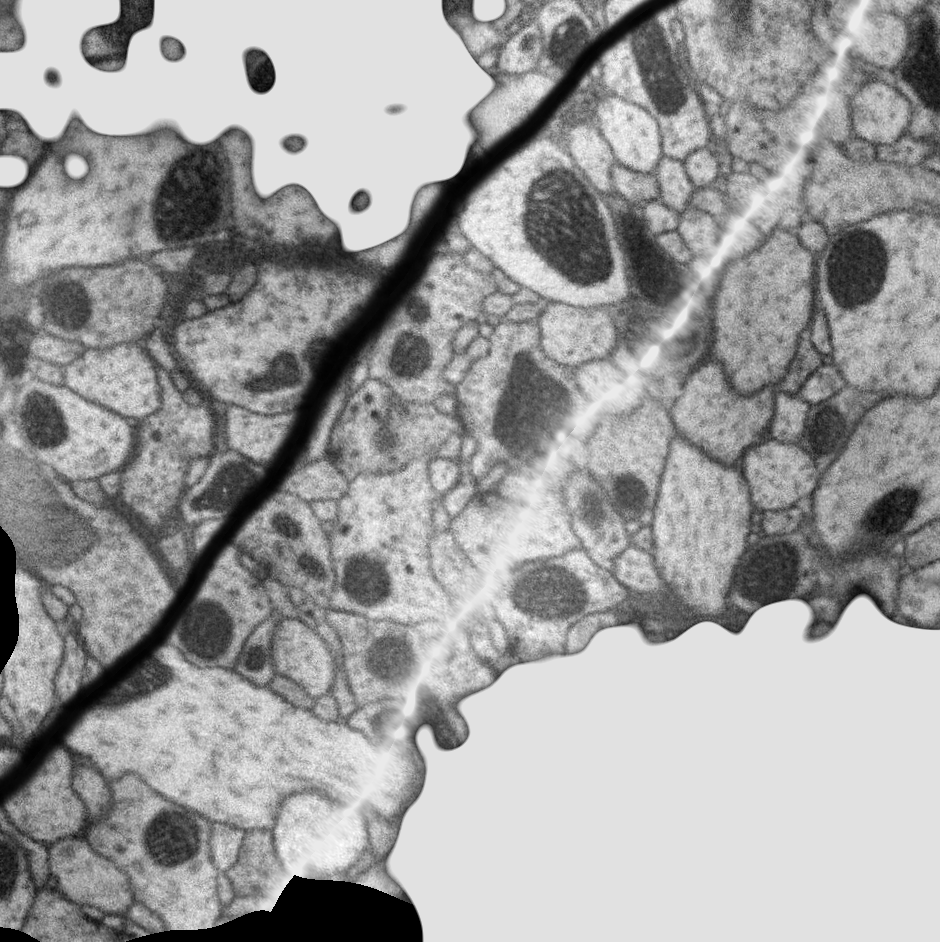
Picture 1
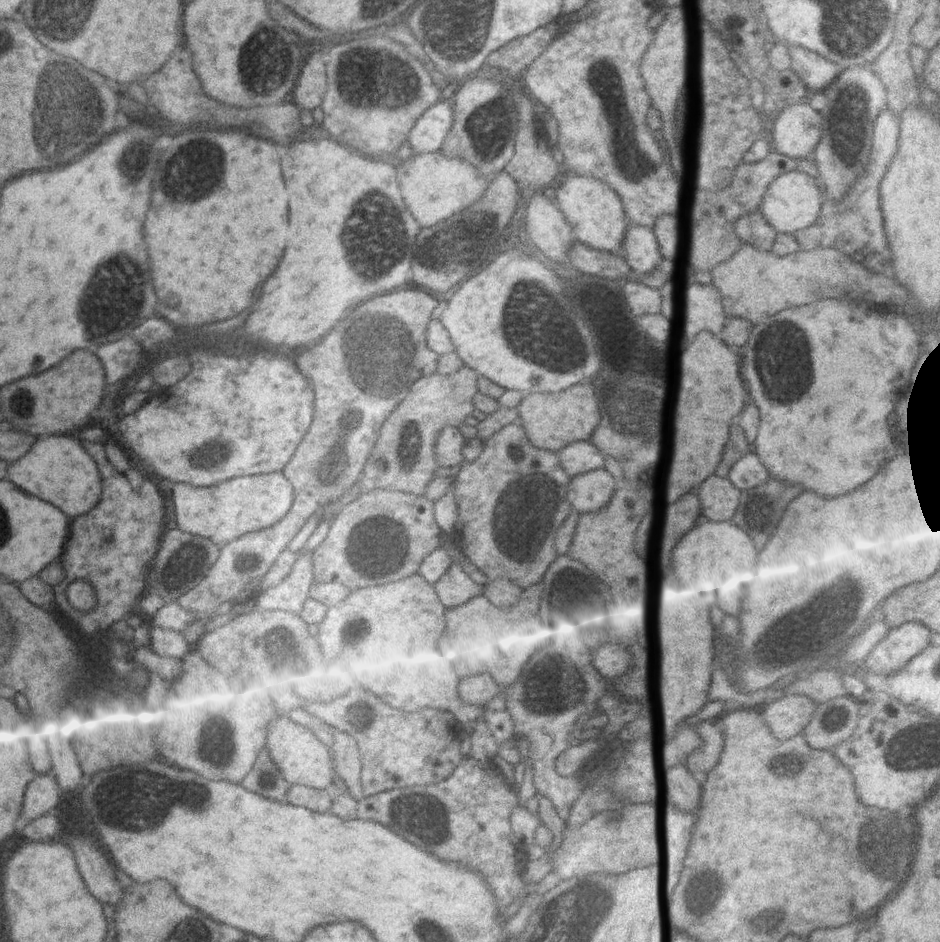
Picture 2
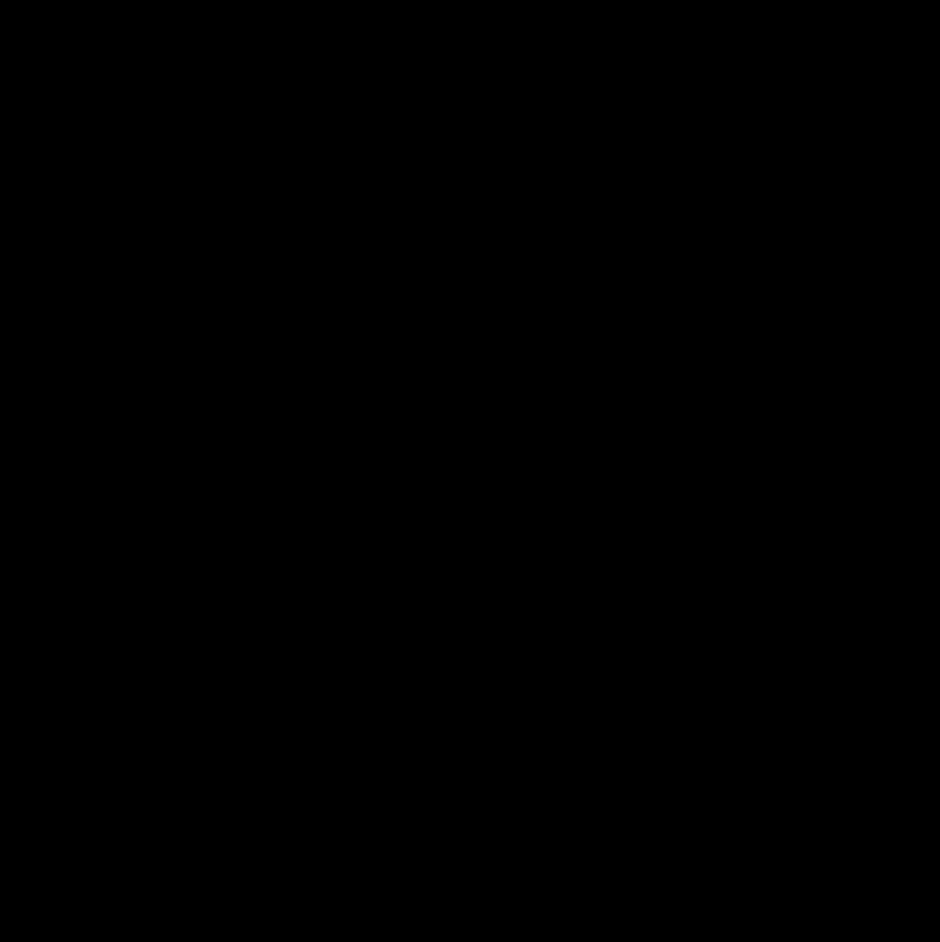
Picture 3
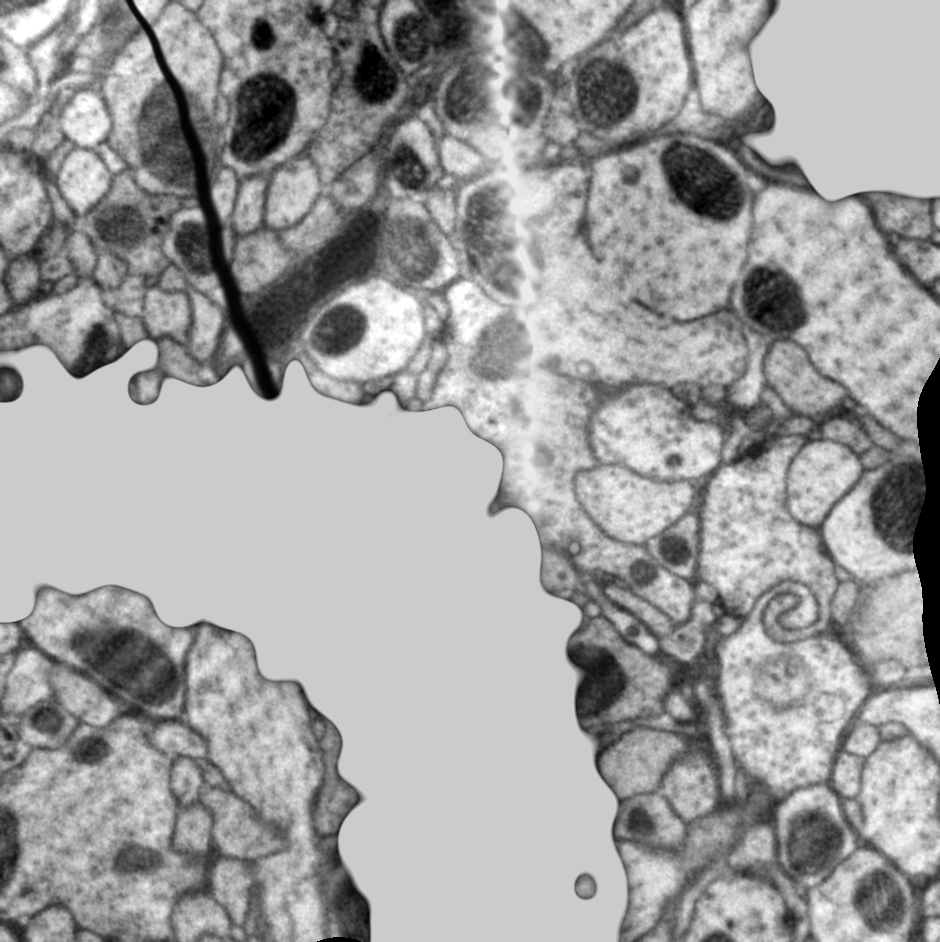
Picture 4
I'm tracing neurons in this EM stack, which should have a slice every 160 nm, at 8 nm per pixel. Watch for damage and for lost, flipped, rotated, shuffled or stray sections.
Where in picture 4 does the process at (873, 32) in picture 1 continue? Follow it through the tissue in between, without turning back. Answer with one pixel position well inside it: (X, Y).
(85, 123)

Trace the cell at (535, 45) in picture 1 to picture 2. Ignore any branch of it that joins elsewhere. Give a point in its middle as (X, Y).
(428, 137)

